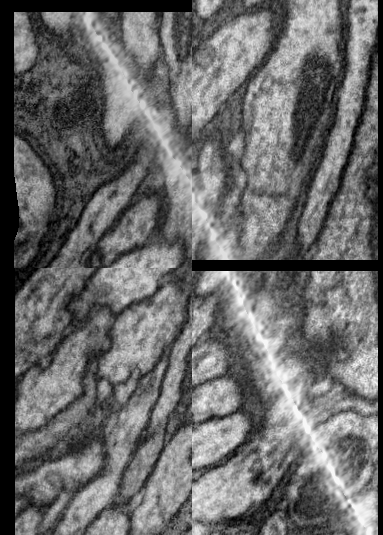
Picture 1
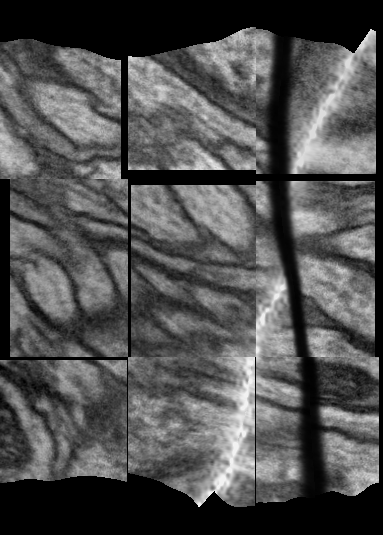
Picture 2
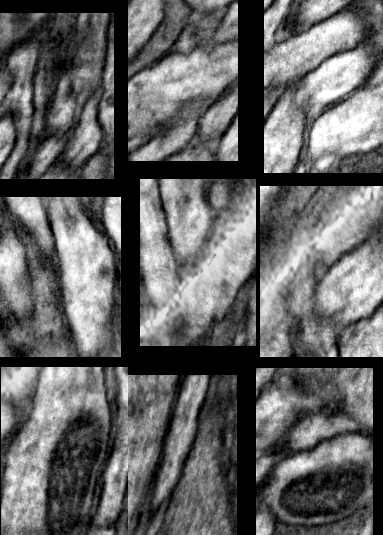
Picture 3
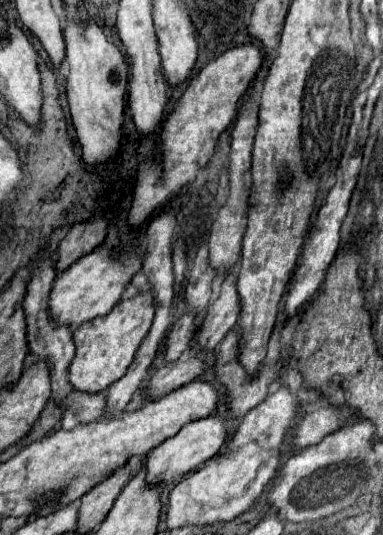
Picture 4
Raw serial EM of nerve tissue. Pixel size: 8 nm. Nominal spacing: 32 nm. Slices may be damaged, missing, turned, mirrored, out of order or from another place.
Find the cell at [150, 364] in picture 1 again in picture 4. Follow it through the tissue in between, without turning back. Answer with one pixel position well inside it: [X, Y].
[105, 347]

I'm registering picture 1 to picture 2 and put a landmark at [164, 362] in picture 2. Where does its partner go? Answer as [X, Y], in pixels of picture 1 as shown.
[273, 309]

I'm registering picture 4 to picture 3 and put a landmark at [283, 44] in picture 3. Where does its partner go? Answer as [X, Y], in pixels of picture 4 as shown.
[139, 411]

